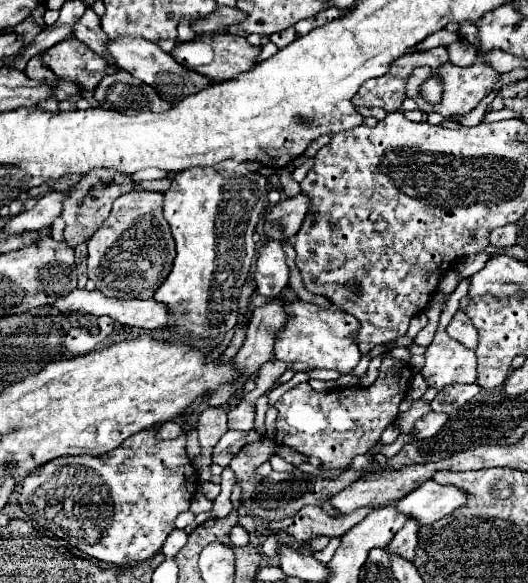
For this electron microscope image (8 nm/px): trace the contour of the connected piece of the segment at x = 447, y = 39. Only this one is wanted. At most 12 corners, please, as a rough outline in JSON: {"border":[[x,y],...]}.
{"border":[[447,29],[421,41],[415,51],[429,51],[441,45],[449,47],[459,37]]}

